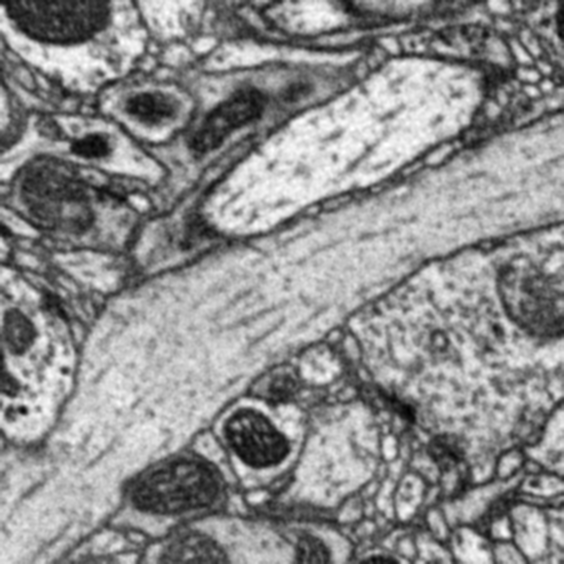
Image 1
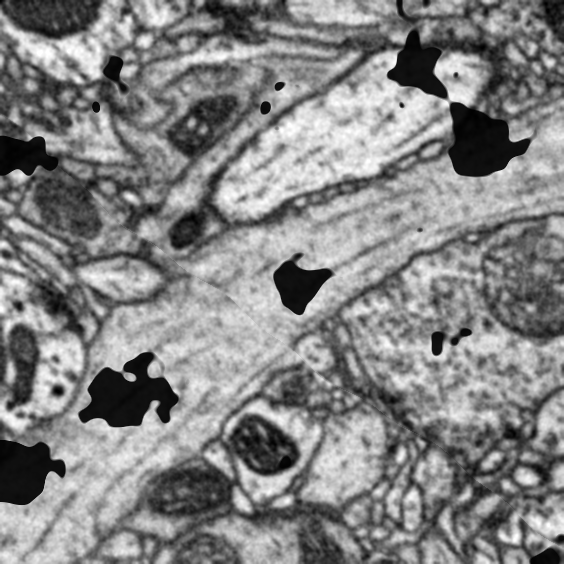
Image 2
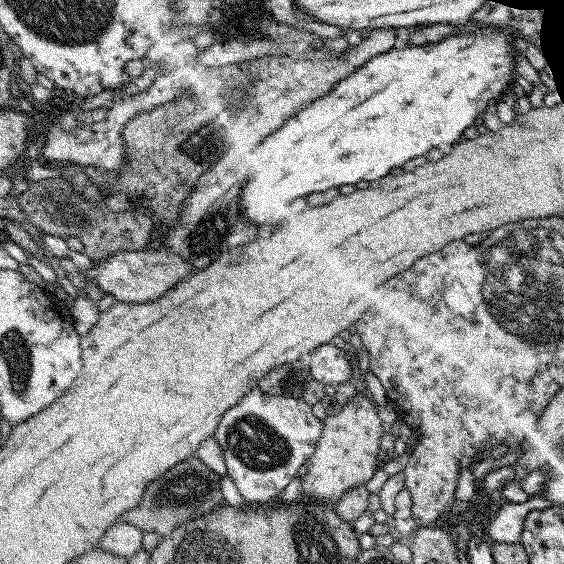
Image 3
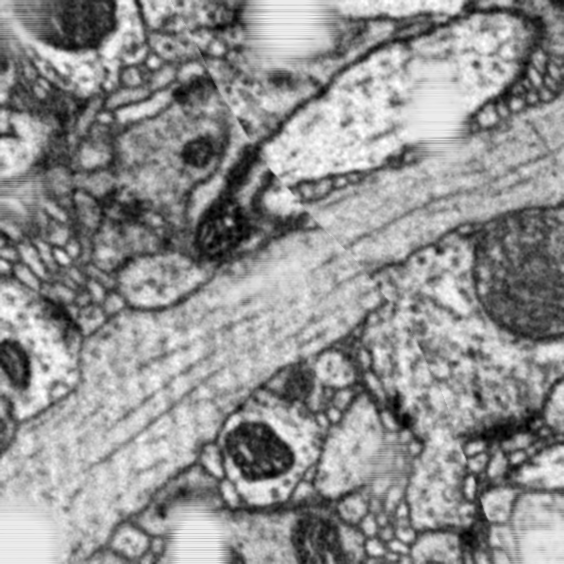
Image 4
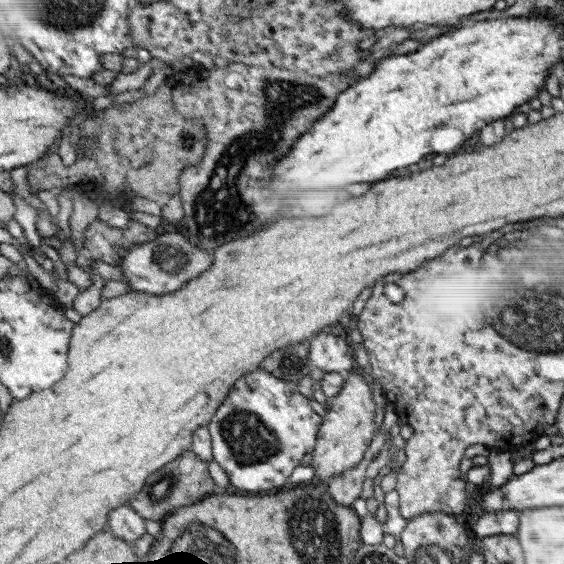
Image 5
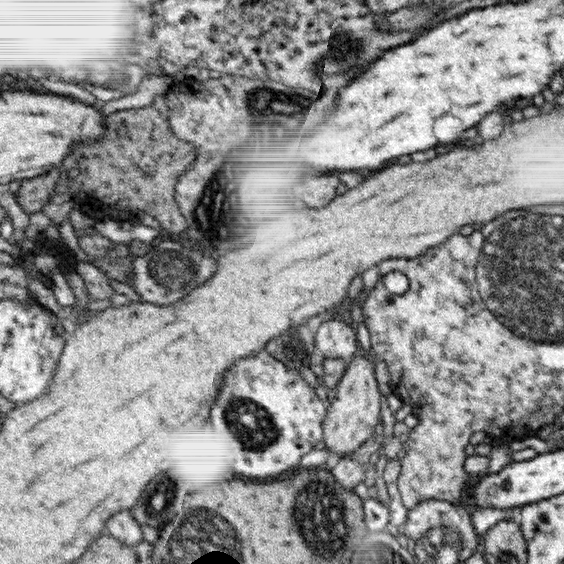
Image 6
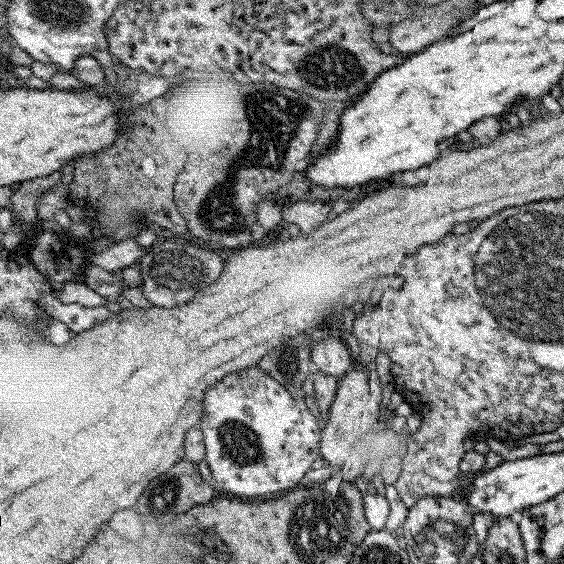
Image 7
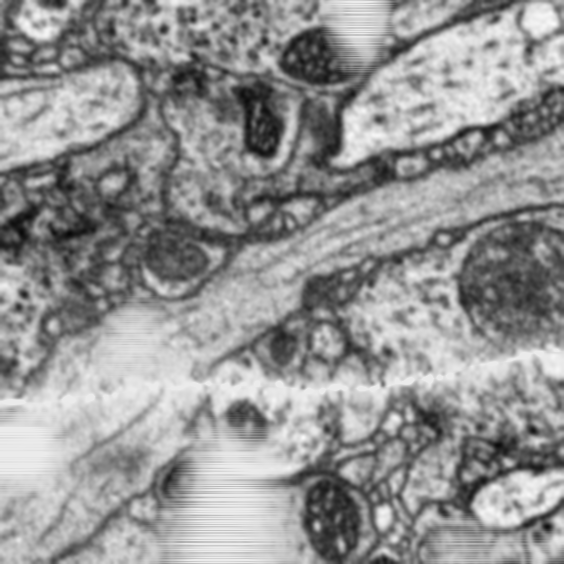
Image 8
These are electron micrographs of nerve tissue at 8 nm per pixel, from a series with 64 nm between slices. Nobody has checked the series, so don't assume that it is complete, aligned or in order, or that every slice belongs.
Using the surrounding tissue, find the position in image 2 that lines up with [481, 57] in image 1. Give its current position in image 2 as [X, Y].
[472, 50]

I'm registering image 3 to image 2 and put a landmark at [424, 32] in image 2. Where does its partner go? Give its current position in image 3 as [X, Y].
[428, 34]

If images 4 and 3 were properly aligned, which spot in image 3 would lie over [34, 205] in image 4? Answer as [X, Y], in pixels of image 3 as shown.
[32, 197]

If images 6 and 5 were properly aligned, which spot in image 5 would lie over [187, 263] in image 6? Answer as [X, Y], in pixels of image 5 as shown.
[190, 252]

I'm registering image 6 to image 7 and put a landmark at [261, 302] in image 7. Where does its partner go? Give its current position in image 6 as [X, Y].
[267, 280]

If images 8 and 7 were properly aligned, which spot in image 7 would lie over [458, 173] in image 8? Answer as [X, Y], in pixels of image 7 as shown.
[470, 161]

